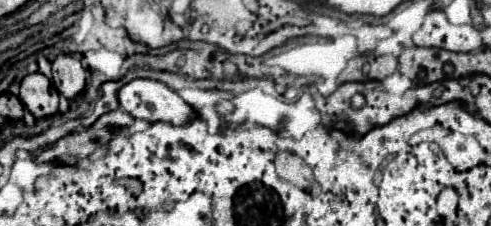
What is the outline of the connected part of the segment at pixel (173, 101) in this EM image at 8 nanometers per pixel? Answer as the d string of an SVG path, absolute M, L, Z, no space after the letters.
M137 78L119 90L121 108L133 118L153 122L167 122L173 126L187 126L199 112L187 104L175 90L155 80Z

